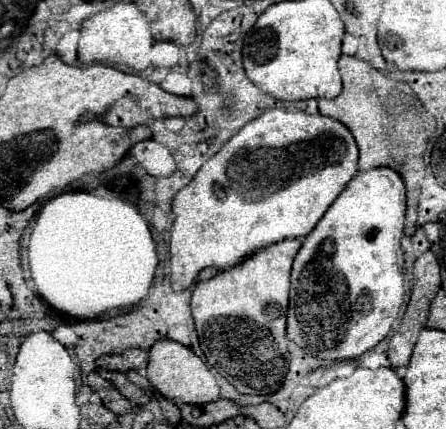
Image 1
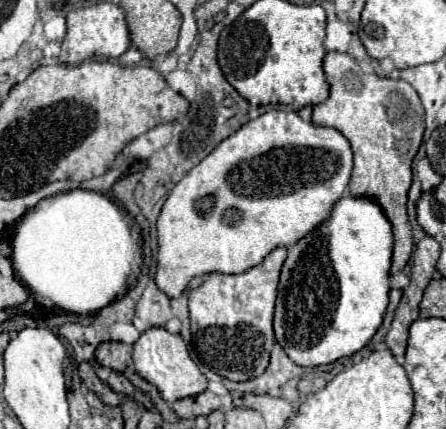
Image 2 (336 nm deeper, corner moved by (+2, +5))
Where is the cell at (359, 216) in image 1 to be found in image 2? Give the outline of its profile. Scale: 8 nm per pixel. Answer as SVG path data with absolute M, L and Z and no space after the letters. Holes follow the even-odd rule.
M343 196L327 220L289 248L273 330L295 364L331 364L359 352L375 336L389 306L391 254L393 226L369 196Z

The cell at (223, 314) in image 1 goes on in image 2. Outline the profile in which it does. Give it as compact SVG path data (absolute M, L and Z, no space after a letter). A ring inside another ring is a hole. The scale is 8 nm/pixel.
M279 246L275 248L261 264L241 272L241 274L221 274L213 272L207 276L207 280L195 288L189 290L189 314L191 314L191 334L193 334L193 348L199 356L199 360L211 368L215 374L229 378L233 382L245 382L251 378L257 378L265 372L269 366L269 356L273 350L275 334L273 334L273 308L275 308L275 296L277 296L277 284L279 284L279 272L287 258L287 248Z

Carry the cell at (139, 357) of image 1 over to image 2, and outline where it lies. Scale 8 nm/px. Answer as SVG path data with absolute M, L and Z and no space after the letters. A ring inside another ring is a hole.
M103 342L95 352L95 360L111 370L125 372L133 364L133 346L123 342Z

